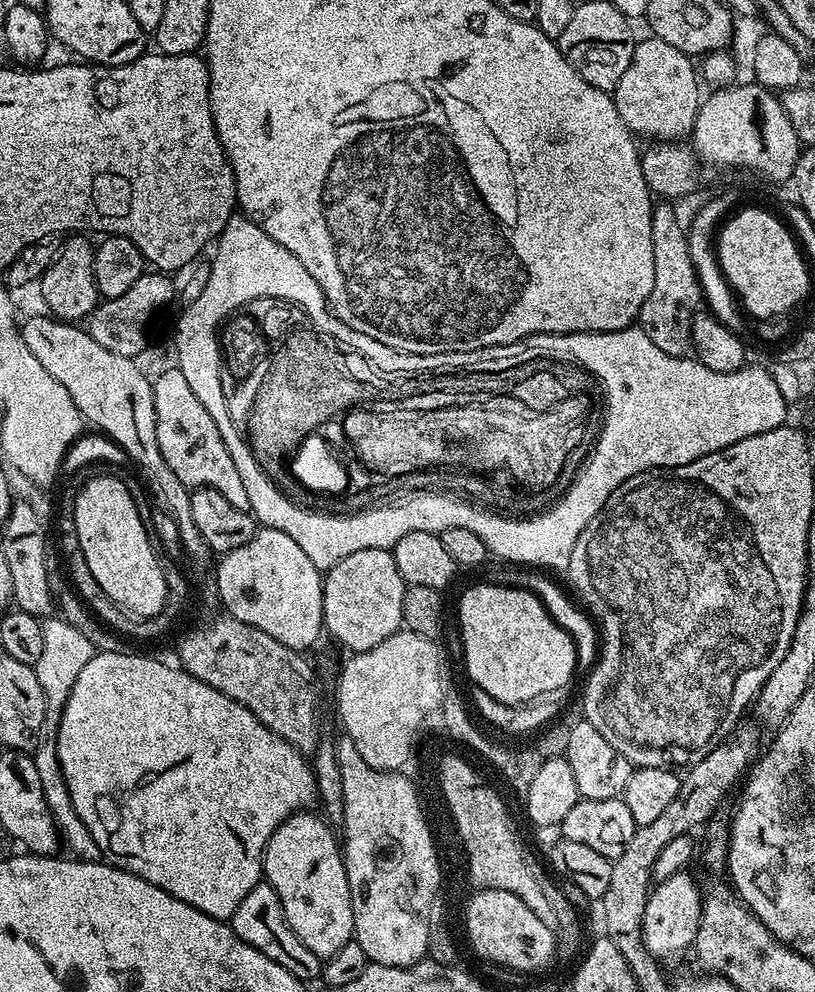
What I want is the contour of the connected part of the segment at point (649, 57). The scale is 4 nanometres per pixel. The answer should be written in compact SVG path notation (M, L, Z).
M653 38L637 43L630 66L626 66L626 74L622 74L614 93L622 122L626 122L626 126L637 137L649 136L647 139L652 142L680 142L691 137L702 99L702 80L697 65L695 68L691 63L695 64L685 52L670 46L670 42Z

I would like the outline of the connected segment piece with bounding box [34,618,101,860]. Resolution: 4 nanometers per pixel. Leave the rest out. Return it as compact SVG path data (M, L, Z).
M48 618L42 623L42 655L35 664L38 686L42 686L44 695L44 727L43 739L35 745L34 759L38 766L38 778L42 778L42 790L46 794L46 802L50 814L54 818L63 843L73 857L81 860L100 860L100 847L94 842L94 834L86 830L86 822L78 818L78 810L74 810L74 802L70 800L70 790L66 786L66 778L62 774L62 766L56 749L56 729L60 726L60 711L66 706L66 698L70 698L70 690L74 690L74 682L78 682L78 674L86 667L86 662L96 655L97 649L85 635L80 634L74 626L63 618Z

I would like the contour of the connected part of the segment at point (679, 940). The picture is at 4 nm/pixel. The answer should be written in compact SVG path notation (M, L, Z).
M685 870L670 874L670 878L659 881L648 893L641 934L646 950L660 962L666 962L687 948L689 951L695 945L698 926L702 922L704 897L702 888L696 885L696 880L690 873L691 871Z

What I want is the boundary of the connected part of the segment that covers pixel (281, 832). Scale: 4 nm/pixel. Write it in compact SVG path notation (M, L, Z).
M301 810L274 830L264 851L263 879L278 894L290 930L323 962L354 938L354 906L337 833L335 836L319 815L312 814Z

